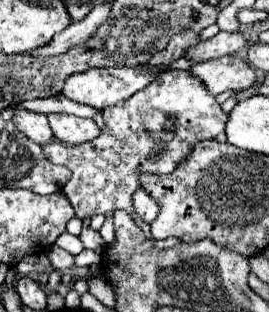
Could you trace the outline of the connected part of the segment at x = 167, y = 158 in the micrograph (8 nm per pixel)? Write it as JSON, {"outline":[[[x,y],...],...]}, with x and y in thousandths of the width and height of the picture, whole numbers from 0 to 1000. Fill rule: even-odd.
{"outline":[[[602,228],[572,266],[483,317],[387,349],[379,375],[387,413],[364,446],[268,471],[193,452],[164,465],[171,510],[268,548],[260,580],[238,593],[238,625],[268,651],[283,696],[335,702],[364,683],[394,689],[461,670],[565,766],[558,721],[528,715],[491,663],[491,625],[520,599],[520,554],[647,554],[729,458],[796,446],[833,420],[848,369],[699,228]],[[625,388],[639,394],[632,413],[617,407]]]}

